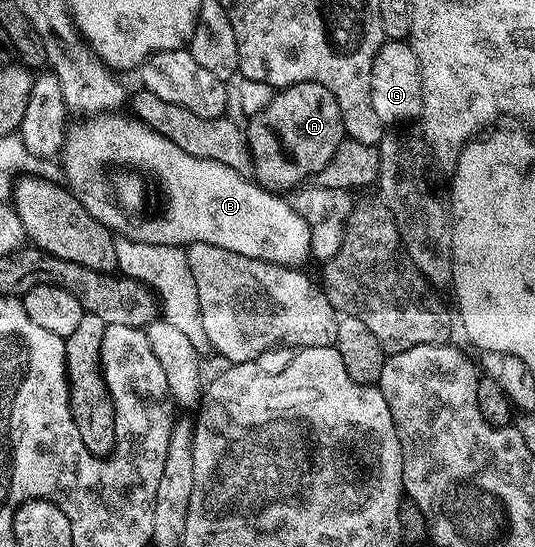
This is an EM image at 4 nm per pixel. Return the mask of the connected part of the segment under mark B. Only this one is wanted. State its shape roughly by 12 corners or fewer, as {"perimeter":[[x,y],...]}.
{"perimeter":[[134,115],[66,133],[62,179],[116,237],[284,266],[282,195]]}

